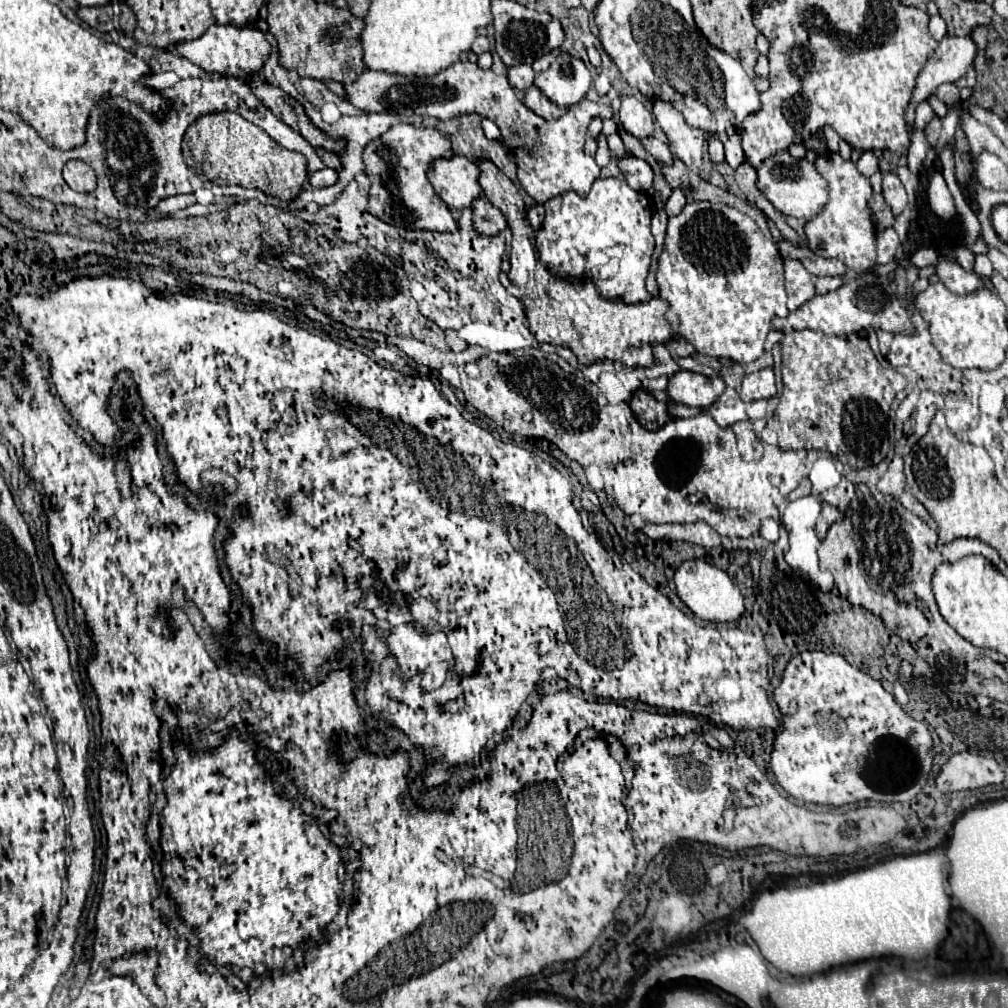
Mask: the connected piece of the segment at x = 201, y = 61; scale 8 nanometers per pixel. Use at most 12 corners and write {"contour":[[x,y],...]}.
{"contour":[[214,24],[178,54],[206,72],[250,78],[270,54],[264,32]]}

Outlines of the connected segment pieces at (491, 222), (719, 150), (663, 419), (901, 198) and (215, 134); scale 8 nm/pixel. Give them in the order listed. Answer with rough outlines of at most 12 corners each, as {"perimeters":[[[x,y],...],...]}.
{"perimeters":[[[484,196],[472,202],[472,224],[484,236],[508,226],[500,208]],[[710,138],[710,160],[718,164],[724,160],[724,148],[718,138]],[[648,390],[630,400],[636,420],[646,430],[658,430],[672,420],[668,404]],[[894,172],[884,174],[882,194],[894,214],[906,208],[906,190]],[[234,112],[184,134],[188,168],[218,186],[294,200],[304,154]]]}

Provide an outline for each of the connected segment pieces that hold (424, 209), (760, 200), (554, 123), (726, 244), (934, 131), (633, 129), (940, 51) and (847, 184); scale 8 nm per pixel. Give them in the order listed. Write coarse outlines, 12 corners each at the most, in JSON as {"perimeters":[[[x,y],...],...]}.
{"perimeters":[[[396,124],[364,150],[368,212],[412,230],[456,232],[428,182],[452,158],[434,128]],[[738,166],[740,190],[776,224],[784,240],[802,246],[804,240],[784,216],[760,194],[756,170]],[[466,60],[434,76],[362,72],[364,112],[496,122],[522,188],[538,202],[590,192],[582,98],[560,118],[526,108],[506,76]],[[688,202],[658,260],[666,320],[748,364],[786,316],[782,258],[746,214]],[[938,116],[926,128],[930,146],[936,146],[942,122]],[[634,96],[622,98],[620,124],[636,136],[654,132],[652,114]],[[946,36],[918,76],[910,108],[956,82],[978,54],[970,36]],[[818,156],[828,202],[804,224],[812,254],[856,274],[876,266],[870,180]]]}

